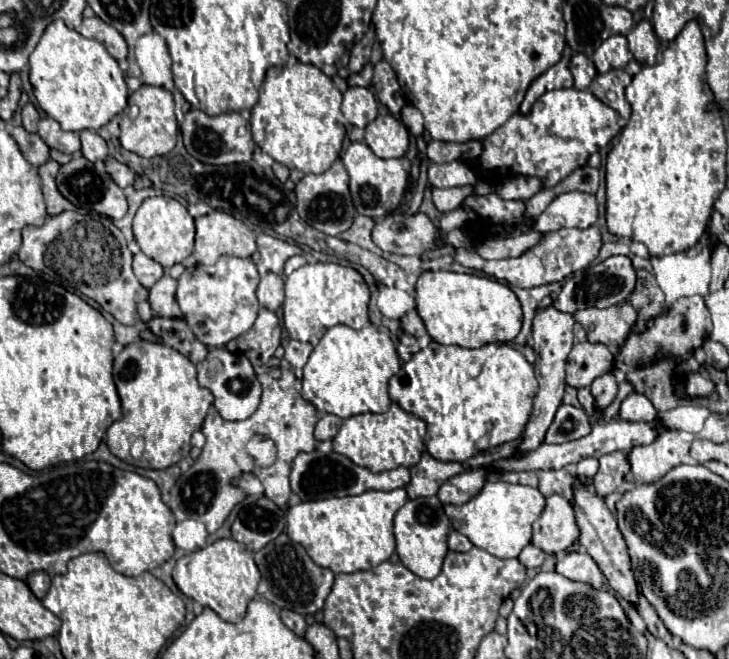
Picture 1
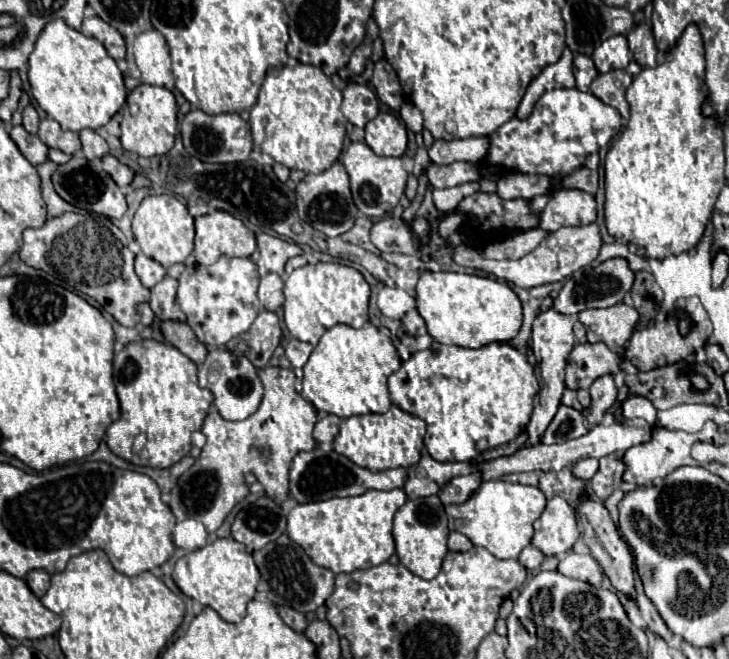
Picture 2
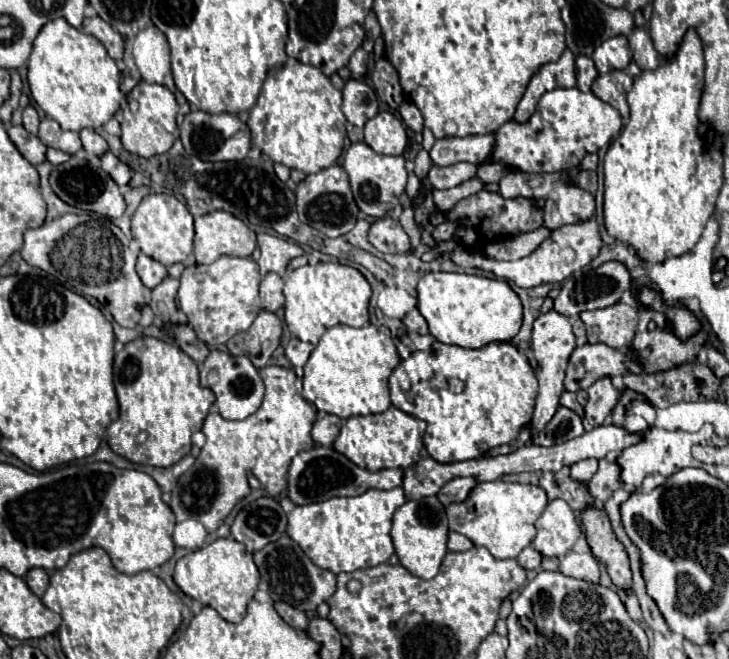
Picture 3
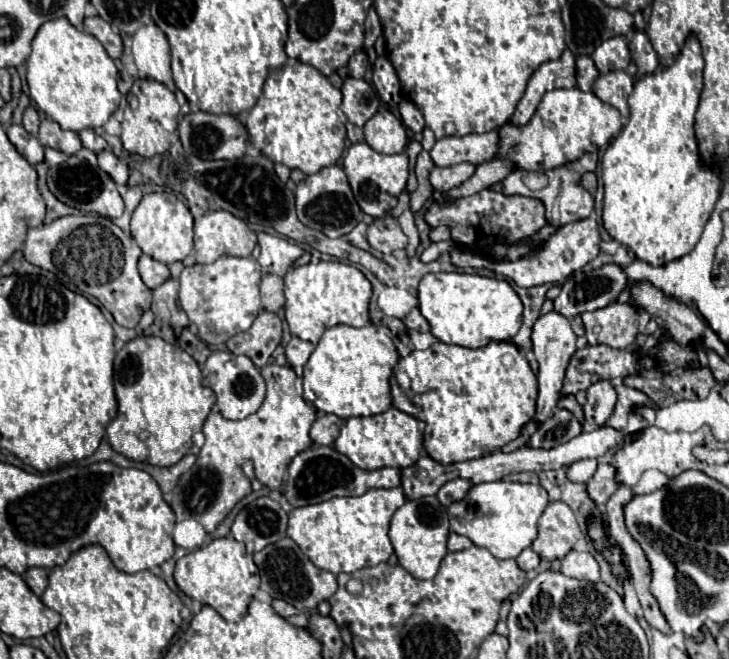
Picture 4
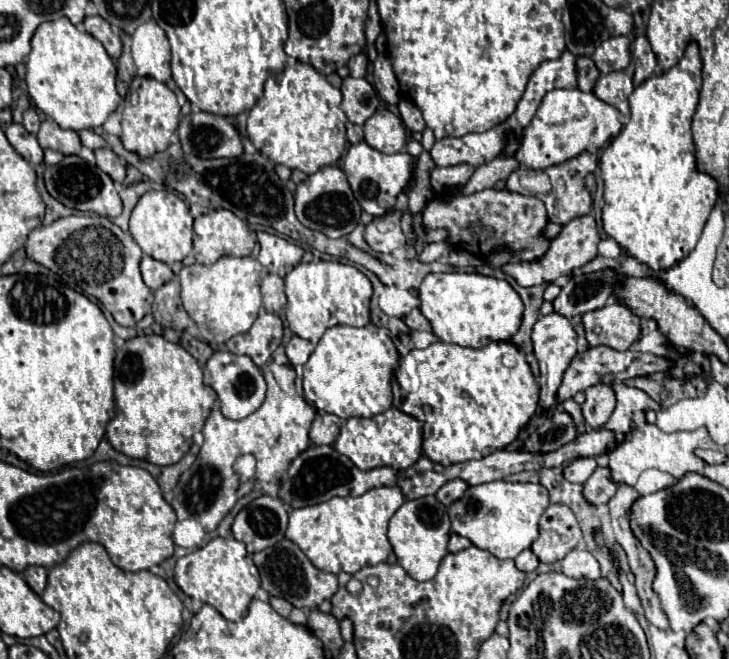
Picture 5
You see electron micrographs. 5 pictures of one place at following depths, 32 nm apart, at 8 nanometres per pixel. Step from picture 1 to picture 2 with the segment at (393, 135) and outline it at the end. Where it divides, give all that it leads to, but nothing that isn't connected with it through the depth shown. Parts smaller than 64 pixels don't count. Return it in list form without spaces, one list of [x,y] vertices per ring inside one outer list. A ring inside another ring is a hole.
[[[384,112],[366,124],[366,144],[378,156],[398,158],[408,148],[408,130],[394,114]]]

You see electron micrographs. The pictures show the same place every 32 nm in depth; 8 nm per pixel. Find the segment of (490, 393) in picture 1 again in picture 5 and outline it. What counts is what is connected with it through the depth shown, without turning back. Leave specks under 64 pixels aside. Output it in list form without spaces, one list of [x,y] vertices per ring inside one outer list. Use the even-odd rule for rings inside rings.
[[[434,342],[426,350],[412,350],[400,360],[400,366],[394,372],[392,394],[398,410],[424,422],[424,452],[432,462],[444,466],[502,450],[518,438],[520,430],[538,408],[538,382],[526,362],[526,356],[512,342],[490,342],[478,350]]]

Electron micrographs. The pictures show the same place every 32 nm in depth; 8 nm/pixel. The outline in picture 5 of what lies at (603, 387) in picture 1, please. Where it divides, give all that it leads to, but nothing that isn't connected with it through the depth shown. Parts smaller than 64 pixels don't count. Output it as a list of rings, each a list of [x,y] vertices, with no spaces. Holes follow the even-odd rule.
[[[596,384],[586,390],[586,402],[582,404],[582,414],[588,426],[602,428],[616,404],[616,394],[610,384]]]

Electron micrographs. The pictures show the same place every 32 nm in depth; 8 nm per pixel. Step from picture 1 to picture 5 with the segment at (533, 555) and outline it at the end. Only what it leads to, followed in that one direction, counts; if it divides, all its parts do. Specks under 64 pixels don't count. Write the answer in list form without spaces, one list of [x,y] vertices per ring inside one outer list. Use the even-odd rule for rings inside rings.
[[[526,548],[524,552],[520,552],[520,554],[516,556],[516,566],[518,566],[518,570],[522,570],[522,572],[532,572],[532,570],[538,568],[538,564],[540,564],[540,560],[538,560],[538,556],[536,556],[530,548]]]

